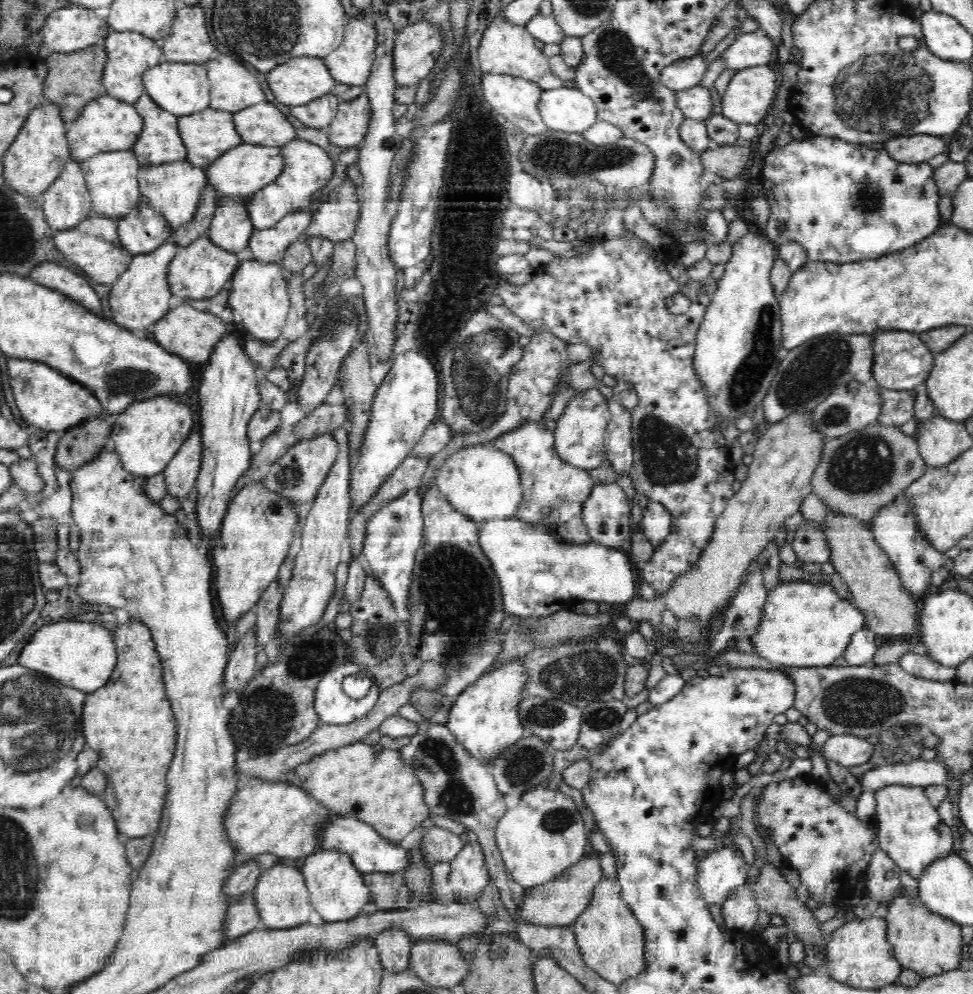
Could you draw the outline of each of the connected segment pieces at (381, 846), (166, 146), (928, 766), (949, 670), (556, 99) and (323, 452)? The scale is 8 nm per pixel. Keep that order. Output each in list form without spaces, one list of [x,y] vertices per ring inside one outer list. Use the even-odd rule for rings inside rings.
[[[336,816],[330,820],[330,825],[325,829],[318,849],[334,848],[352,855],[353,862],[362,873],[396,873],[408,866],[408,852],[395,840],[388,840],[378,835],[377,828],[368,822],[362,822],[355,816]]]
[[[145,93],[134,102],[143,120],[142,132],[131,147],[139,166],[148,163],[176,162],[187,158],[187,150],[178,132],[178,117],[164,110]]]
[[[918,758],[907,764],[886,765],[866,772],[859,780],[862,791],[875,793],[888,785],[912,785],[926,788],[930,785],[950,786],[948,771],[938,762]]]
[[[911,650],[906,652],[897,662],[908,674],[926,679],[940,679],[942,682],[956,680],[957,667],[944,666],[927,654],[920,655],[913,653]]]
[[[576,88],[543,90],[538,108],[552,130],[581,133],[598,120],[593,100]]]
[[[322,432],[314,438],[299,440],[287,448],[286,454],[278,458],[267,472],[267,487],[270,490],[277,491],[278,494],[284,494],[284,497],[296,501],[300,516],[303,517],[307,507],[317,497],[317,492],[322,486],[324,479],[328,476],[334,461],[338,454],[338,443],[333,432]]]

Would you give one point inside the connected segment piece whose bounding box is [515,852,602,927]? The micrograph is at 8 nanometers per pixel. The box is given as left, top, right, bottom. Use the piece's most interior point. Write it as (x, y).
(558, 903)

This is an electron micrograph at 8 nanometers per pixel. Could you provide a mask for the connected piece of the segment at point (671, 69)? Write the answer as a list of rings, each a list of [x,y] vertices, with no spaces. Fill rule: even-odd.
[[[703,54],[690,56],[682,61],[669,64],[661,70],[660,81],[674,92],[698,86],[707,70]]]

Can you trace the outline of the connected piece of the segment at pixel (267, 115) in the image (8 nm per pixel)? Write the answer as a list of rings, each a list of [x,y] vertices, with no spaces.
[[[261,102],[238,110],[232,116],[243,143],[280,148],[297,137],[296,128],[270,102]]]

